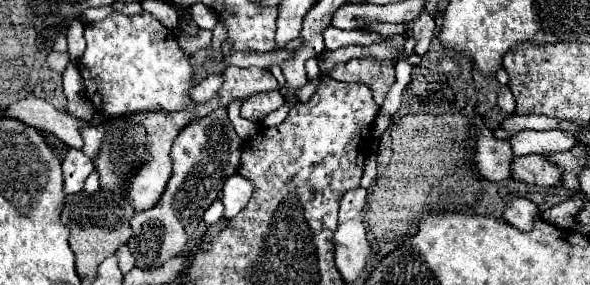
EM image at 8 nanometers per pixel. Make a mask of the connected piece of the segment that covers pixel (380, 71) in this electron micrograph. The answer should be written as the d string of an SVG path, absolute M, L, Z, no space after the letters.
M373 58L349 60L347 64L335 66L333 76L335 76L335 72L342 72L342 82L357 82L369 86L375 102L381 106L387 90L395 82L393 66L395 64L391 60L381 60L381 62L373 60Z

